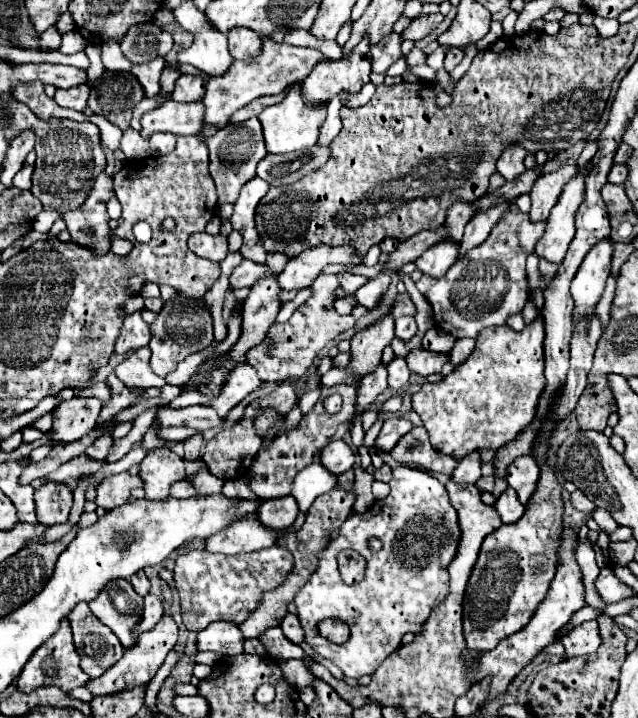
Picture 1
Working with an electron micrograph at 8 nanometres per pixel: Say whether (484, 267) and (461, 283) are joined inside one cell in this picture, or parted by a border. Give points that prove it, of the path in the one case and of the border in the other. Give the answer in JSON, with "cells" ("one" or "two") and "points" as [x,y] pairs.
{"cells":"one","points":[[473,274]]}

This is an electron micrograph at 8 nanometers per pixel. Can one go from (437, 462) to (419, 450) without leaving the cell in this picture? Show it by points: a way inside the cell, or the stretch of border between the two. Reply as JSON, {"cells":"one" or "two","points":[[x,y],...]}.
{"cells":"one","points":[[430,453]]}

